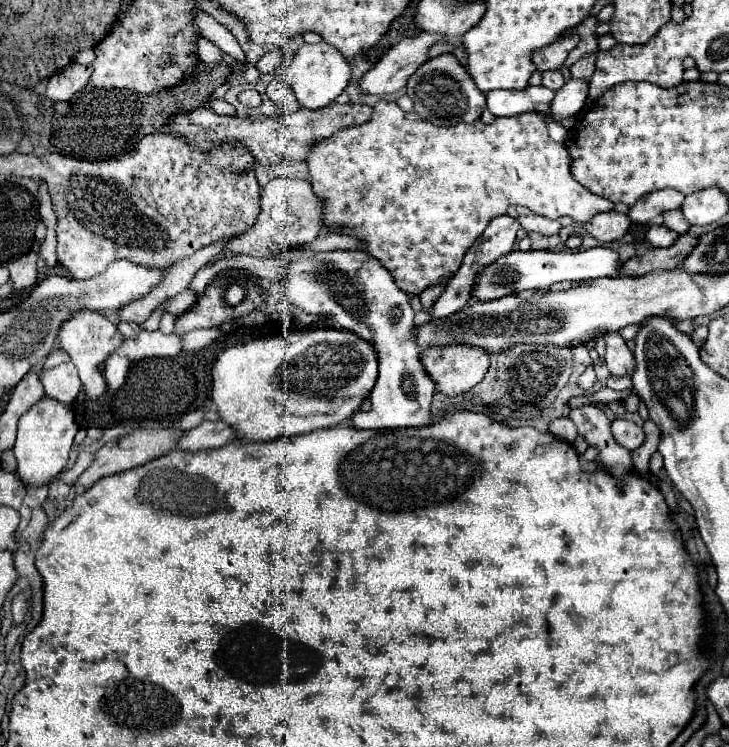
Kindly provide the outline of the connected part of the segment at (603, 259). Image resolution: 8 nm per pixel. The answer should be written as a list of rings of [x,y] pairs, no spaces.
[[[595,247],[587,251],[513,251],[505,255],[505,259],[497,259],[481,271],[481,279],[477,279],[477,295],[475,301],[493,301],[511,293],[519,293],[525,289],[547,289],[559,281],[589,281],[599,277],[617,277],[621,269],[619,255],[609,247]]]

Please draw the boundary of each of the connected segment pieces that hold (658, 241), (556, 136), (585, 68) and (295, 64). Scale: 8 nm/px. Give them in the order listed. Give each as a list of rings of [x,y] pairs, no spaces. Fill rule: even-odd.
[[[651,225],[647,231],[647,239],[653,247],[669,247],[671,243],[675,243],[679,235],[671,229],[667,229],[665,225]]]
[[[547,121],[547,129],[549,129],[549,135],[551,135],[551,139],[553,141],[557,141],[557,143],[563,143],[565,141],[565,135],[567,135],[567,129],[565,127],[561,127],[561,125],[557,125],[555,121]]]
[[[589,53],[589,55],[583,55],[577,63],[573,63],[569,69],[571,69],[571,77],[573,79],[591,79],[593,71],[595,71],[595,59],[597,55],[595,53]]]
[[[325,41],[317,45],[303,43],[297,55],[293,57],[289,69],[285,69],[281,75],[281,79],[291,87],[299,105],[311,111],[323,109],[329,103],[333,103],[345,91],[349,77],[351,77],[351,65],[345,61],[345,57],[335,47],[329,47],[329,43]]]

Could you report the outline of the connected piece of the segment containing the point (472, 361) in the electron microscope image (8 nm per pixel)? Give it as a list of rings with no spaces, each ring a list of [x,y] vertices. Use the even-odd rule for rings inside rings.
[[[467,343],[429,345],[429,347],[425,347],[425,355],[421,355],[421,361],[425,363],[425,369],[429,371],[429,375],[435,379],[437,389],[443,395],[455,397],[455,395],[467,393],[485,377],[487,369],[489,369],[489,351],[475,347],[475,345],[467,345]]]

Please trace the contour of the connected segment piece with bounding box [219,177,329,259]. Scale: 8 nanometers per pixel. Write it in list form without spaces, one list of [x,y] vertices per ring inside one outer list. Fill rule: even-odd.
[[[277,177],[271,179],[261,189],[261,213],[255,227],[249,229],[245,235],[231,239],[219,257],[241,253],[241,255],[253,255],[265,259],[281,251],[289,251],[297,245],[309,243],[327,233],[329,231],[321,227],[321,199],[315,199],[309,181],[293,179],[293,177]]]

